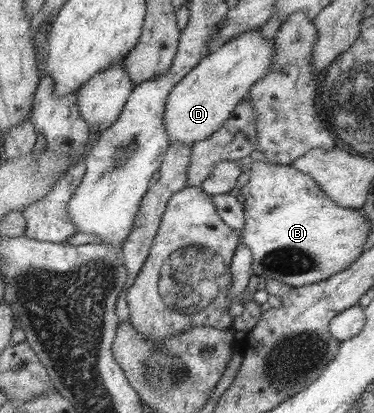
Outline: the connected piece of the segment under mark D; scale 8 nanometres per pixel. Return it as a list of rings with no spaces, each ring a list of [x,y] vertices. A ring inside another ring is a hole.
[[[257,27],[229,39],[227,43],[201,58],[167,94],[163,127],[169,142],[192,145],[192,142],[201,141],[217,131],[231,115],[235,105],[248,97],[249,88],[268,73],[274,61],[273,48],[273,39],[263,39]]]

